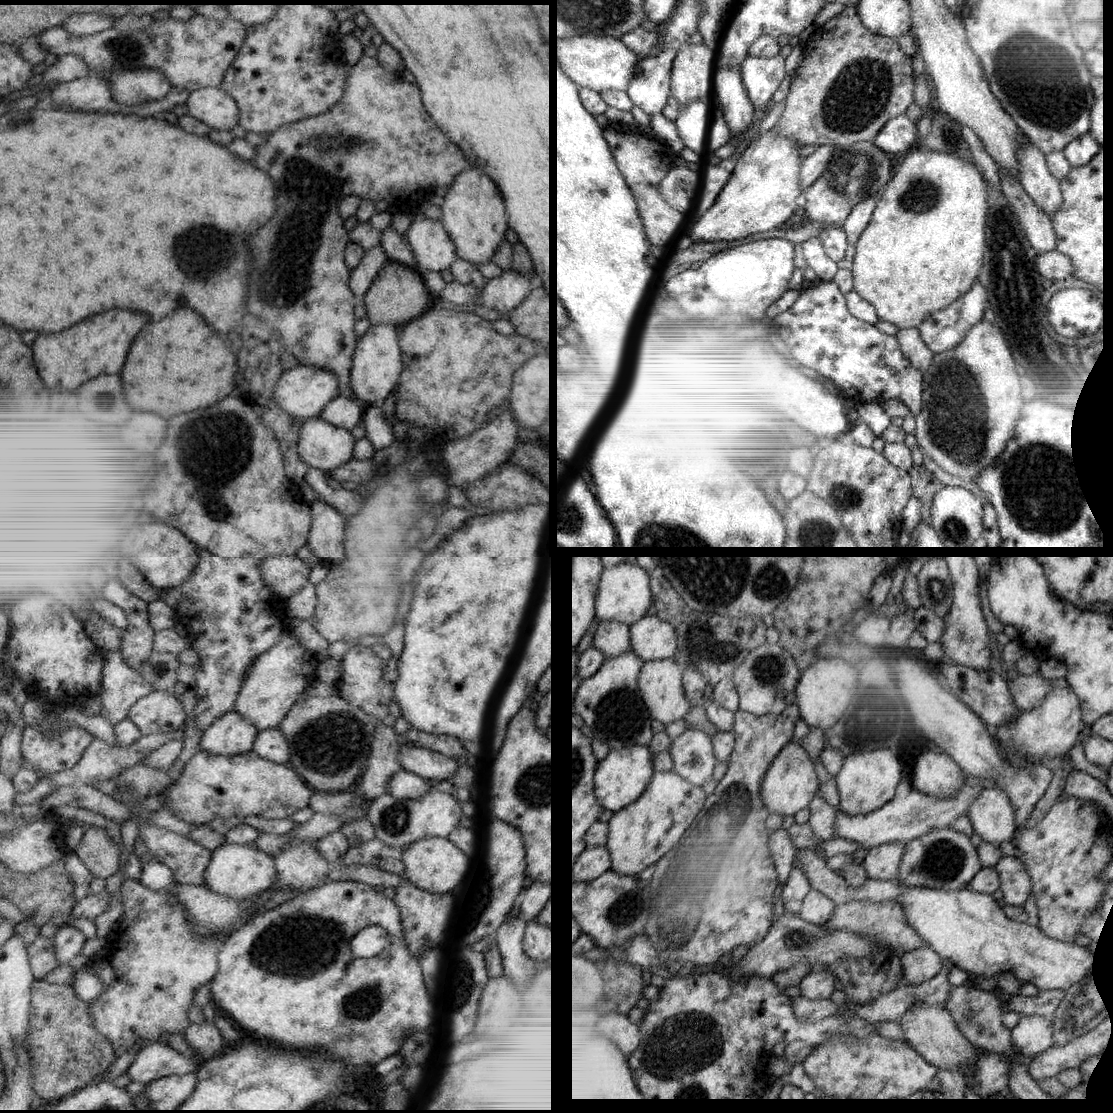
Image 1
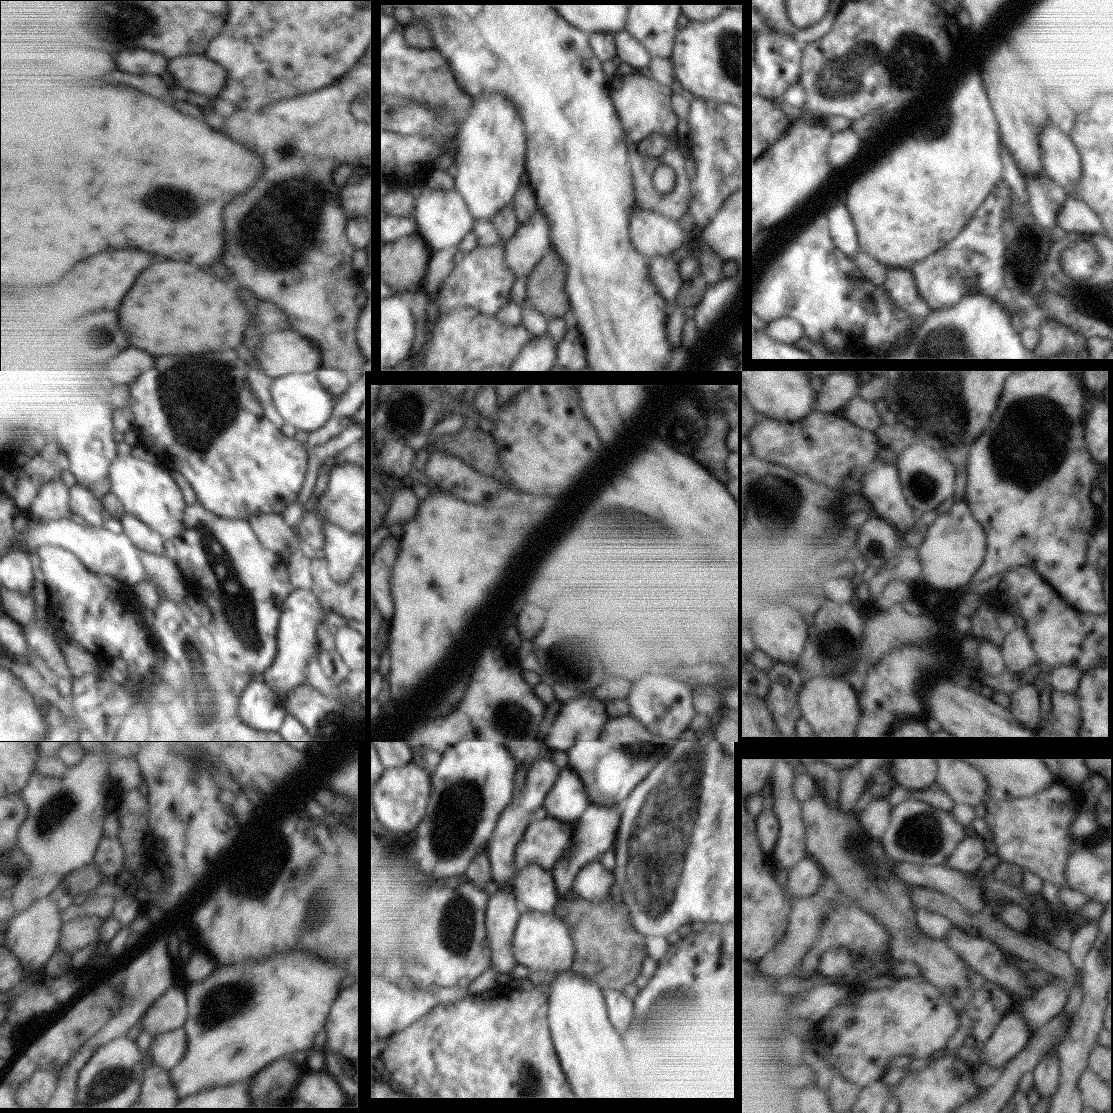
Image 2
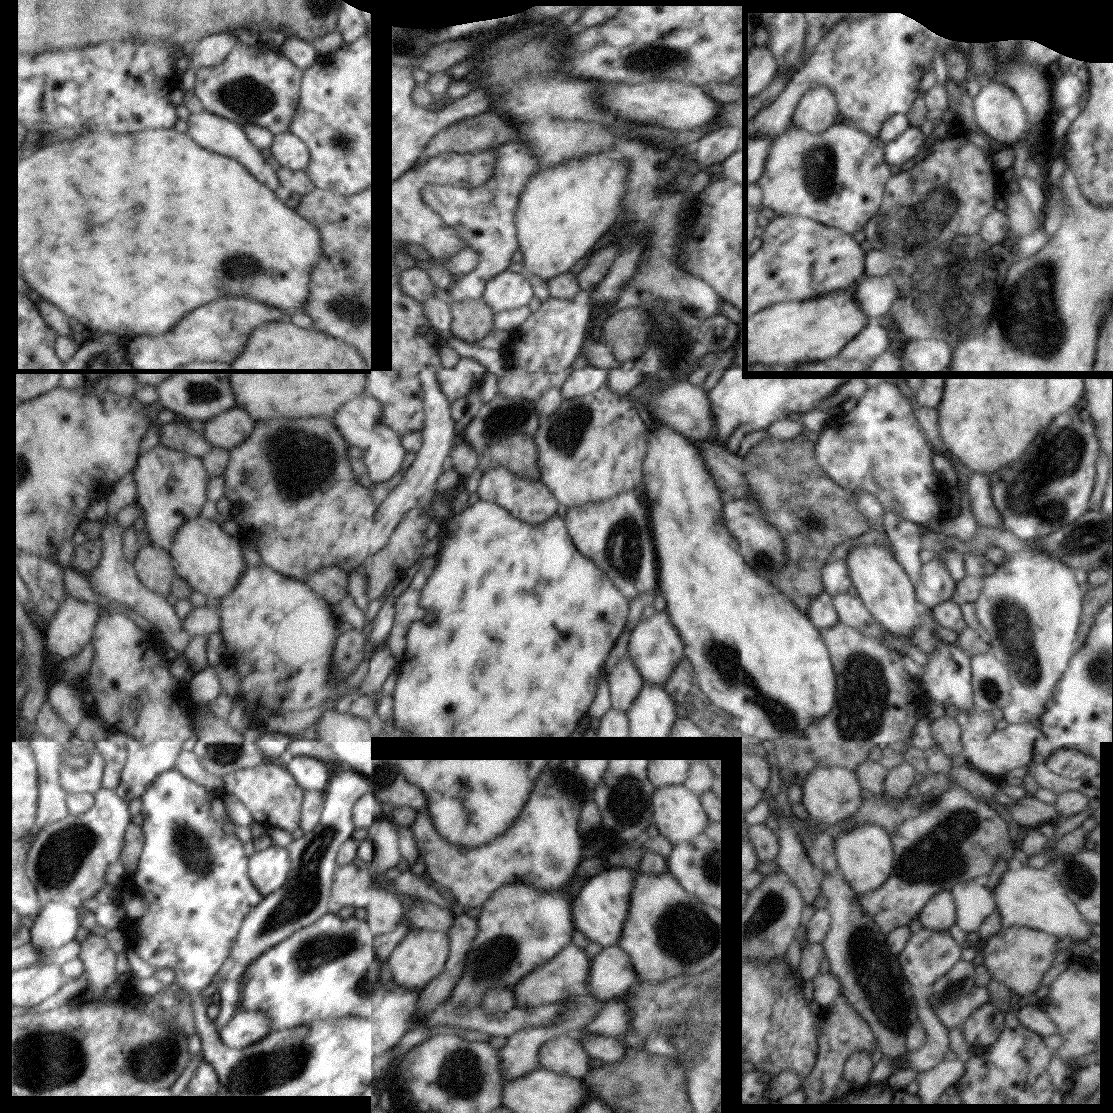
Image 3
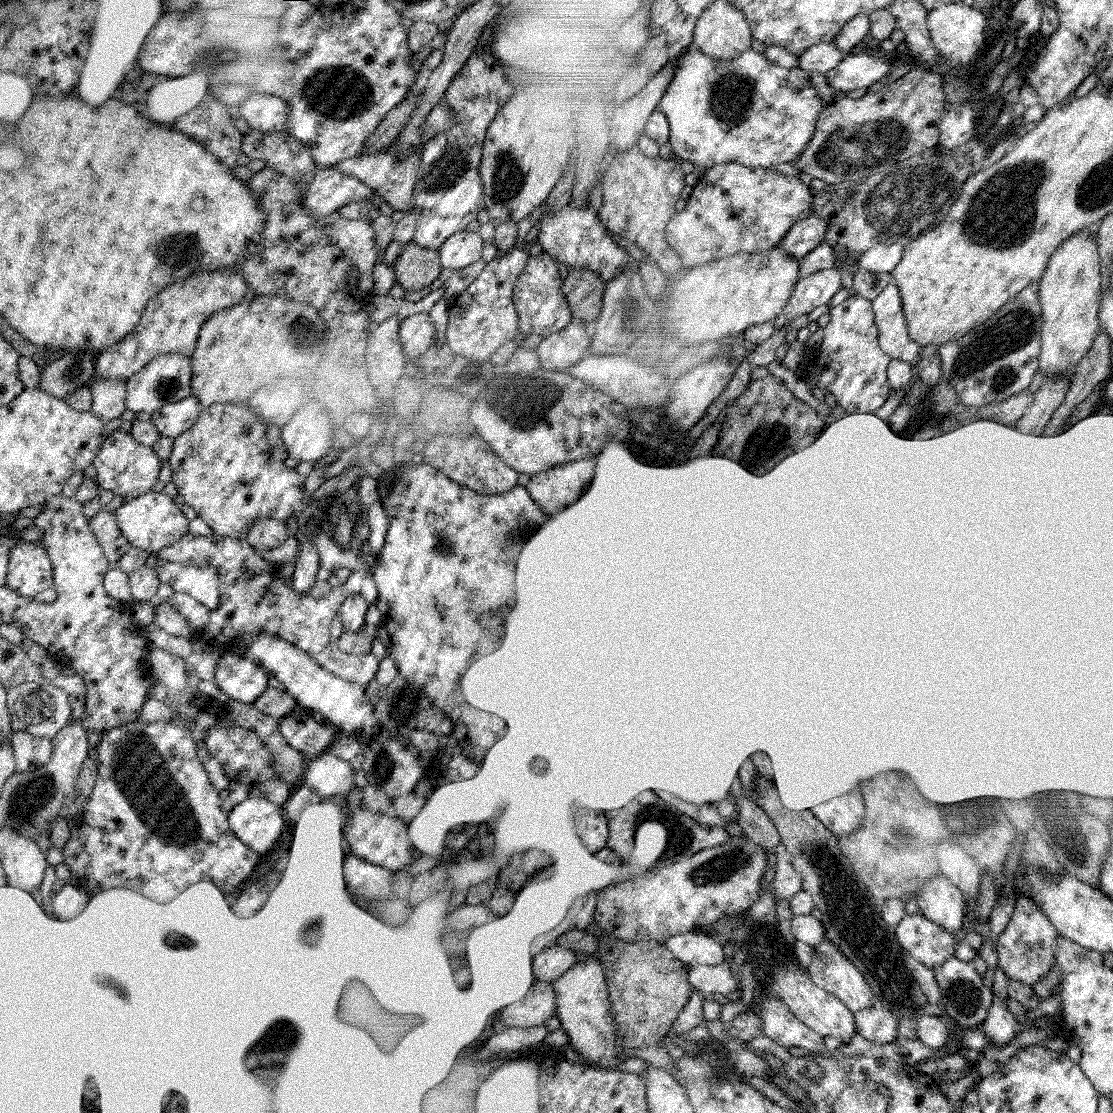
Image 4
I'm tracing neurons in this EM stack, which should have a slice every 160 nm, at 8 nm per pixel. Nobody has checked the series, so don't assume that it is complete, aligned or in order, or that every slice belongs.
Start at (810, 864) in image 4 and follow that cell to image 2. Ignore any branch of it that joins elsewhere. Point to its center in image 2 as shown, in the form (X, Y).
(859, 865)

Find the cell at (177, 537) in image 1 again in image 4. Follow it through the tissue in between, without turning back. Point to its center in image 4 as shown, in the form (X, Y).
(154, 522)

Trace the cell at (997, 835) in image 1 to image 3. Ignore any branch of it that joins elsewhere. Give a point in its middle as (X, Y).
(975, 906)

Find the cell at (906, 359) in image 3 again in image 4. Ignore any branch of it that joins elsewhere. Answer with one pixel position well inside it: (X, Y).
(882, 258)

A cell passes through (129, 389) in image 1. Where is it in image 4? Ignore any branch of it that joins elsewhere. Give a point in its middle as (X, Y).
(240, 350)

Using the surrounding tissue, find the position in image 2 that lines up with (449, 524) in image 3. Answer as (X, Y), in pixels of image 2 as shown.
(390, 499)

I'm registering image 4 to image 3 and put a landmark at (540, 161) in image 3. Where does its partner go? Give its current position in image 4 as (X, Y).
(506, 113)

